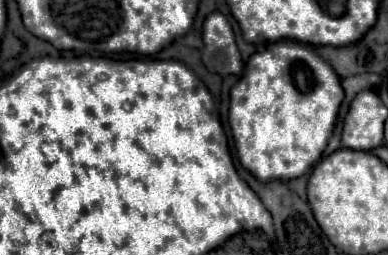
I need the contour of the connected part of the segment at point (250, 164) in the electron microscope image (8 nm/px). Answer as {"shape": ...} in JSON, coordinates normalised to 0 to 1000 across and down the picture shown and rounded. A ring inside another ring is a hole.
{"shape":[[[714,161],[686,188],[642,224],[626,302],[595,349],[590,420],[590,490],[616,639],[673,718],[776,694],[827,624],[889,380],[874,294],[791,176],[768,161]]]}

